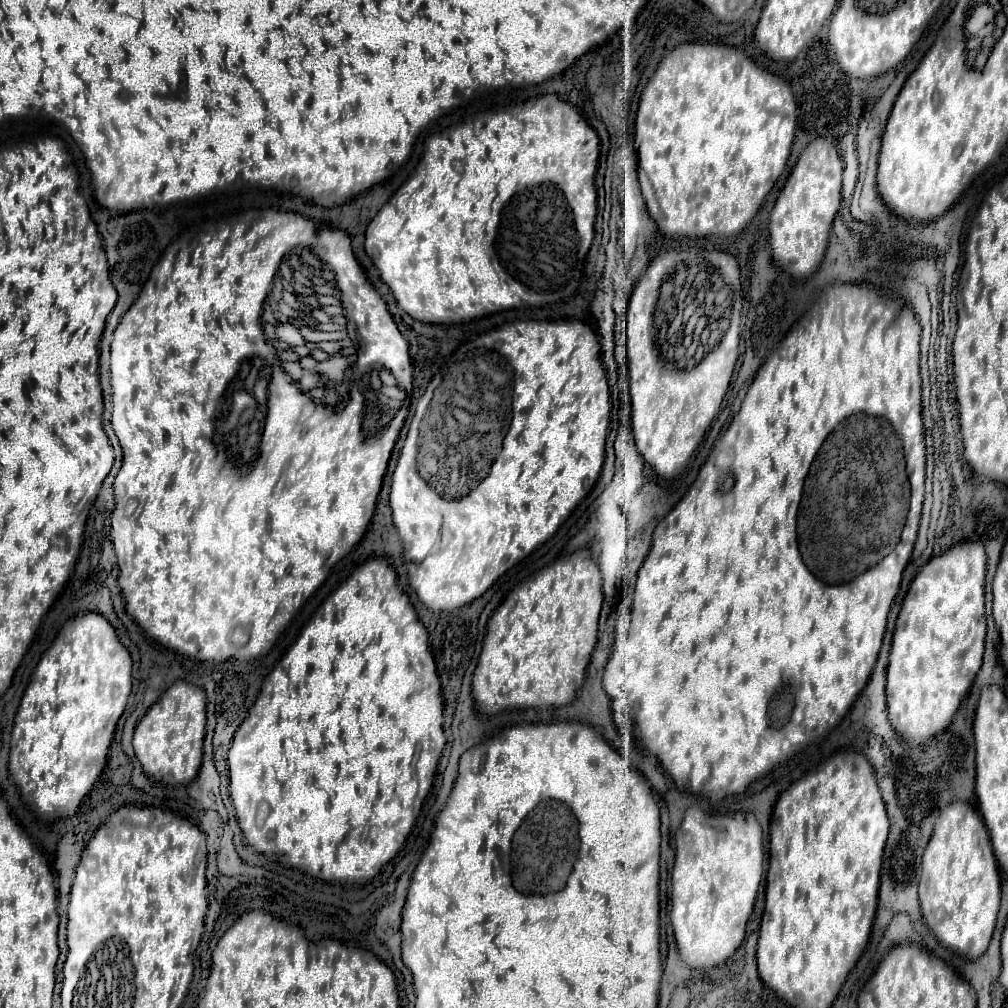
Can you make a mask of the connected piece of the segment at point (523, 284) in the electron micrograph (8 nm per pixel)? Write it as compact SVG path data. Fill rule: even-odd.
M542 95L538 99L530 99L512 104L506 108L488 111L478 115L472 121L448 127L436 133L428 143L424 157L416 169L416 173L406 181L394 197L378 211L372 223L366 229L364 249L372 257L374 265L380 271L382 281L392 289L398 305L420 323L466 323L492 313L500 313L506 309L518 309L522 305L540 307L552 305L558 301L568 301L580 285L586 253L594 239L594 219L596 219L596 187L594 175L598 165L598 135L594 129L580 117L580 113L556 95Z

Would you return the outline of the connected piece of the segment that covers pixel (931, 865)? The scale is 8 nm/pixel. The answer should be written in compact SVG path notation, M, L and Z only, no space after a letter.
M954 801L950 803L950 807L942 809L938 823L934 827L934 835L922 857L922 877L920 877L922 917L944 947L976 961L988 949L988 943L996 927L998 907L1000 907L1000 873L986 825L972 805Z

